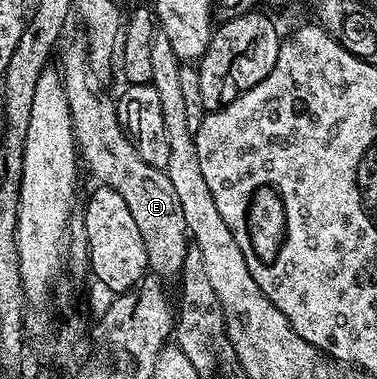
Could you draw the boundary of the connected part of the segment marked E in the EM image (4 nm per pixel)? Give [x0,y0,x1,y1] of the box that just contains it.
[61,40,191,279]

